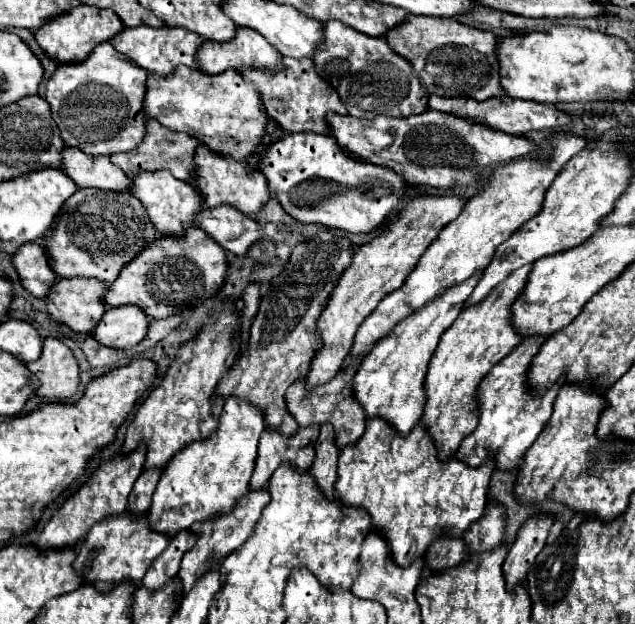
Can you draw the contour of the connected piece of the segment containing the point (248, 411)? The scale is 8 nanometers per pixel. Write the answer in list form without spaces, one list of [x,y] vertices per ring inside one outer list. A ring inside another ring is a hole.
[[[227,397],[215,433],[185,445],[185,449],[175,453],[173,461],[163,469],[149,509],[151,529],[173,537],[179,531],[189,529],[195,521],[205,521],[217,513],[231,511],[237,499],[249,491],[249,479],[257,459],[257,443],[263,429],[265,417],[261,409],[239,397]]]

